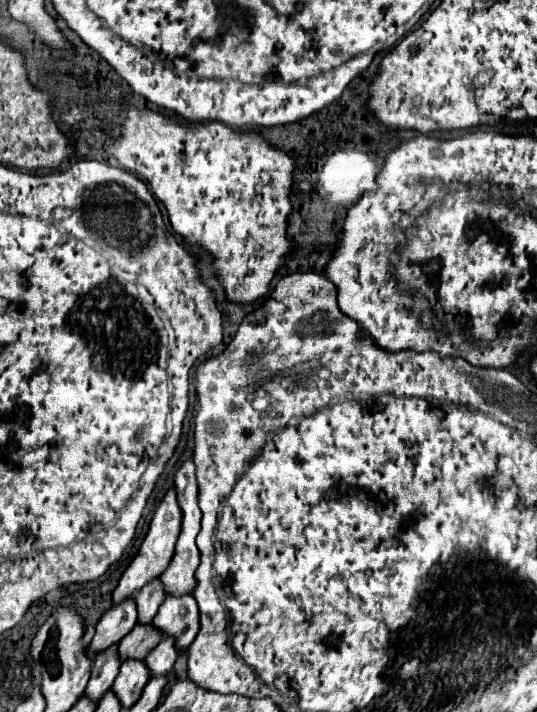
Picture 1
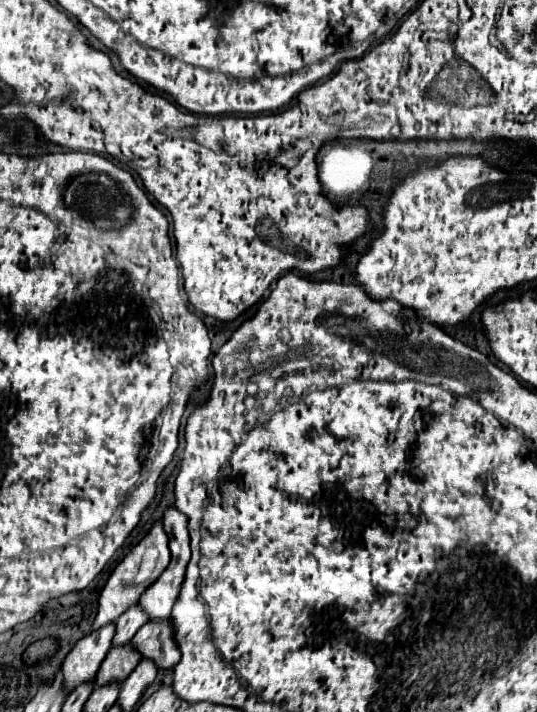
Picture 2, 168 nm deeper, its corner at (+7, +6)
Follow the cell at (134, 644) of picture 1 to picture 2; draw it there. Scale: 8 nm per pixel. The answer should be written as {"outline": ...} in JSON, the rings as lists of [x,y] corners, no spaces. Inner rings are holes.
{"outline":[[[131,644],[111,648],[97,672],[97,678],[95,678],[97,686],[105,686],[109,682],[123,682],[137,666],[139,660],[141,656],[131,648]]]}

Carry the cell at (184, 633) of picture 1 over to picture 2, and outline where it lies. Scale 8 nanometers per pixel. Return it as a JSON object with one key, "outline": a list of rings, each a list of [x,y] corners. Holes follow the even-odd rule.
{"outline":[[[169,620],[143,624],[129,644],[141,654],[141,658],[153,660],[159,670],[173,668],[181,658],[181,654],[177,654],[177,644],[173,640],[173,628]]]}

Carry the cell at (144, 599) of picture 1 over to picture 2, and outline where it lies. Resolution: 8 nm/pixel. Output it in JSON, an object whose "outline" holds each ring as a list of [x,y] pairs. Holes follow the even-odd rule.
{"outline":[[[131,606],[125,614],[121,614],[121,618],[117,618],[115,622],[115,634],[113,634],[113,646],[125,646],[133,634],[147,622],[145,612],[141,610],[141,606]]]}

